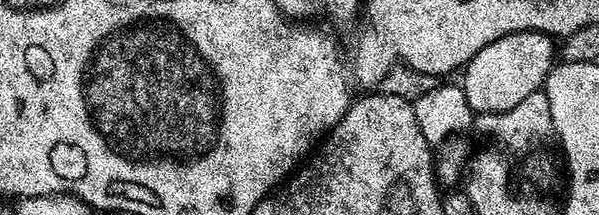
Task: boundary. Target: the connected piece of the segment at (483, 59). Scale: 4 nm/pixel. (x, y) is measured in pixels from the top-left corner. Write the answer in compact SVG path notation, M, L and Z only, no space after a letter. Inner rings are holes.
M518 31L509 33L481 49L467 62L467 66L462 68L461 86L465 93L465 101L469 101L472 112L475 113L494 113L496 111L508 111L513 109L524 97L529 97L529 93L540 90L547 82L547 74L557 59L557 47L551 43L552 36L543 35L540 31Z

